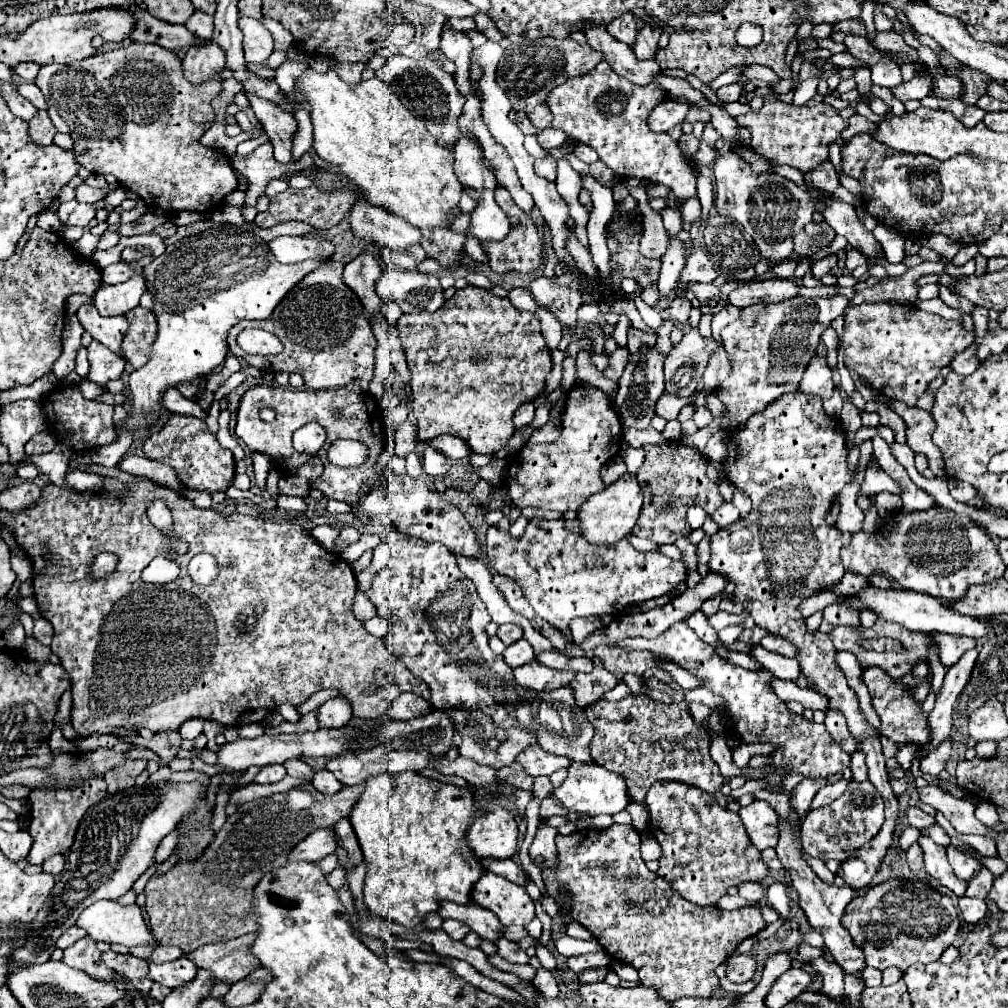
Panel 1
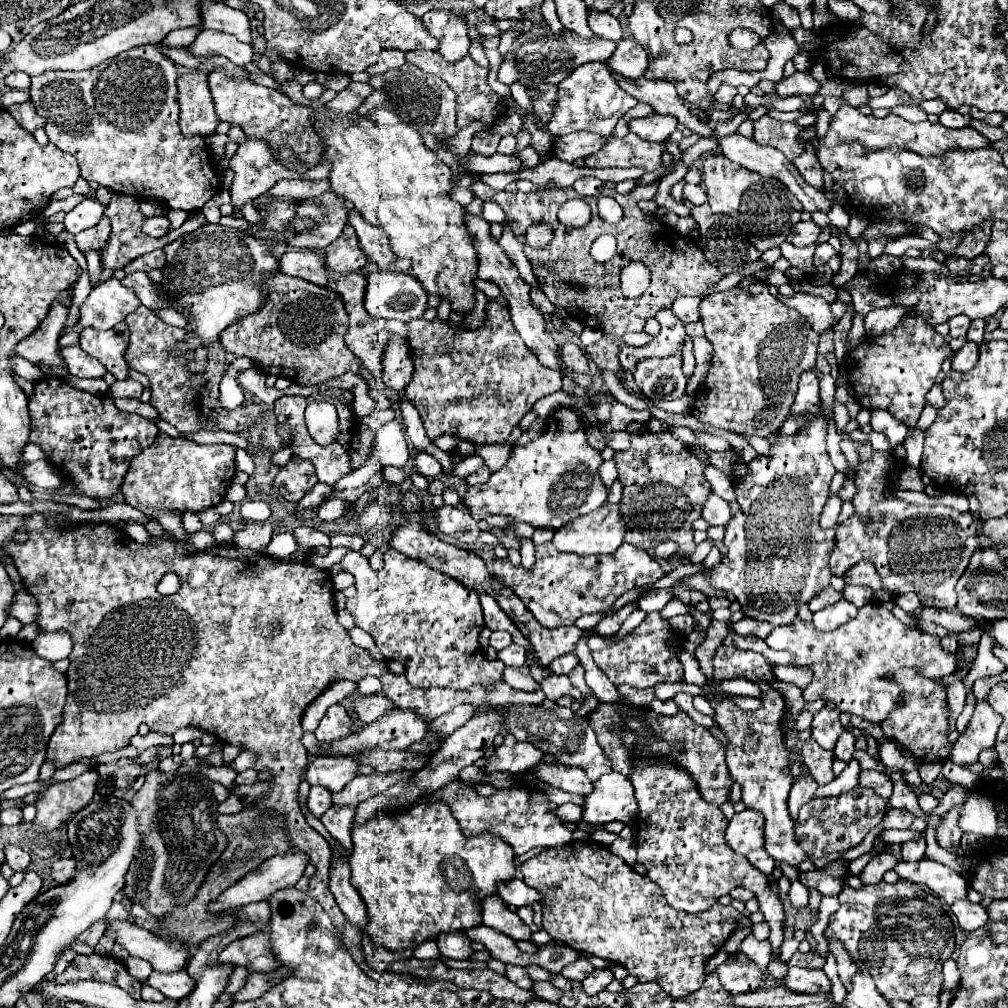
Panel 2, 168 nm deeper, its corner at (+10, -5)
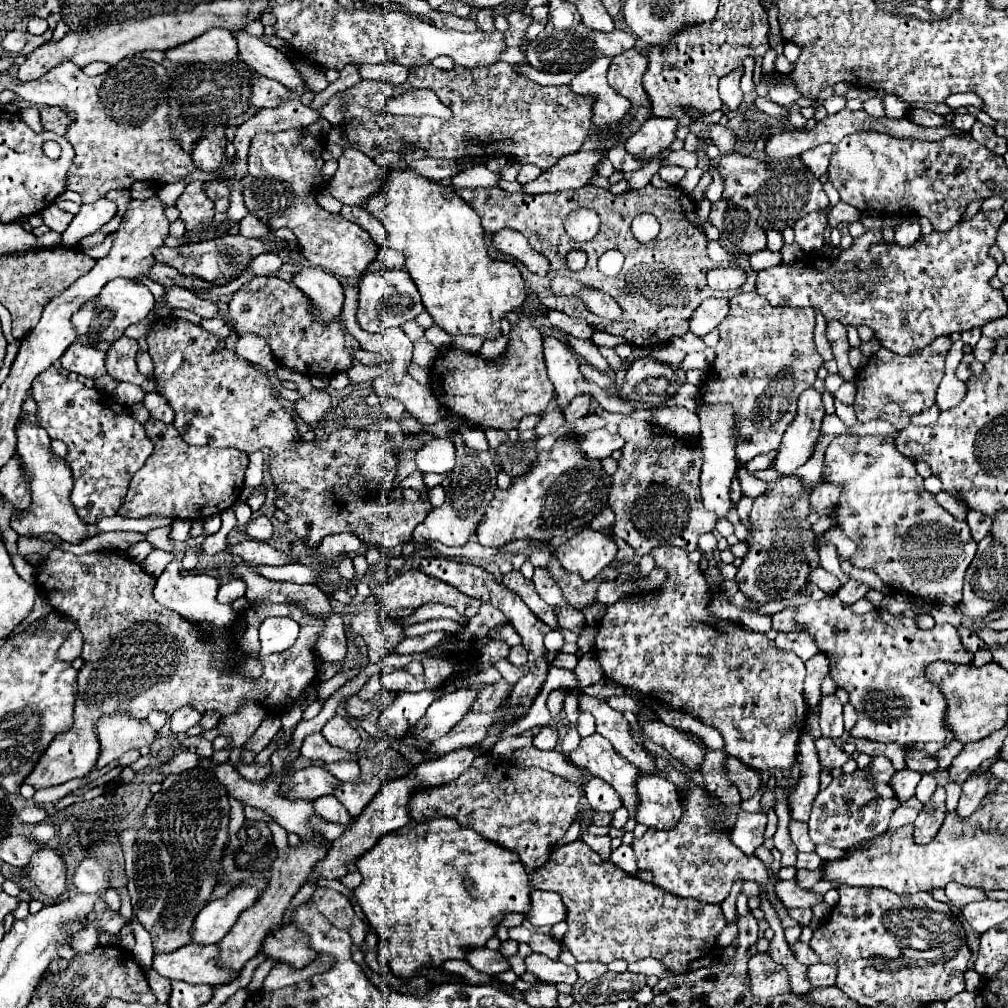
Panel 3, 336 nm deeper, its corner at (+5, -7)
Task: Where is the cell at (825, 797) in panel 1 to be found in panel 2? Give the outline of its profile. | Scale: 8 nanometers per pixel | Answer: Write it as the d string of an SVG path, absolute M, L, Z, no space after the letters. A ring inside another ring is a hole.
M852 759L838 777L834 777L828 785L818 787L816 795L818 795L818 797L836 797L836 795L840 795L840 793L846 793L846 791L850 791L850 789L854 789L854 787L858 785L860 773L862 773L860 763L858 763L856 759Z

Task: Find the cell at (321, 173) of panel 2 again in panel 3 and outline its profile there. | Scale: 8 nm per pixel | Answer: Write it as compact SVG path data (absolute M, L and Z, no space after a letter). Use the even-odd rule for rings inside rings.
M247 213L241 223L239 223L239 233L243 237L257 237L257 239L263 239L267 233L269 233L269 227L265 223L261 223L261 219L257 219L253 213Z

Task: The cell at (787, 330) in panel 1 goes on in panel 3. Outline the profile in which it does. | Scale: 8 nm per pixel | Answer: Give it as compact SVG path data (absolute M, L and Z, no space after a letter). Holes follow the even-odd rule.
M741 293L741 295L735 295L731 301L729 301L729 313L727 317L719 323L717 327L719 331L719 345L717 345L717 357L715 357L715 363L713 367L707 371L707 381L703 385L703 403L705 405L717 405L717 403L731 403L733 405L733 419L735 419L735 429L739 431L737 435L737 455L739 457L747 457L747 461L751 461L755 455L759 453L767 453L771 449L777 449L781 445L781 439L783 439L783 433L787 431L787 427L791 425L795 413L797 413L797 401L799 401L799 395L813 387L813 381L817 379L817 371L819 367L823 365L823 359L821 355L817 353L815 349L815 343L813 343L813 331L815 331L815 311L811 307L771 307L765 299L761 299L757 293Z

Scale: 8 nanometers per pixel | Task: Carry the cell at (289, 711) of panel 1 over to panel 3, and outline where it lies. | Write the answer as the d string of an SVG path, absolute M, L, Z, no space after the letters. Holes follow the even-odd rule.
M321 733L305 737L301 755L311 759L313 763L341 763L341 761L359 763L359 751L345 751L341 747L333 747L327 743L327 739Z

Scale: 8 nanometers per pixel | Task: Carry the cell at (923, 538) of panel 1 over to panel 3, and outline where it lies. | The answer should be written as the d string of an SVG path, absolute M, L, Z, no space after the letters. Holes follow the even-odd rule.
M837 437L835 441L831 441L825 449L825 467L829 471L829 479L827 481L835 481L839 485L843 485L843 495L839 499L839 527L845 531L845 535L855 541L857 545L857 551L851 555L851 565L855 567L869 567L873 569L887 587L891 589L897 589L901 593L907 593L909 597L913 599L925 599L927 603L931 605L949 605L949 607L955 607L961 603L961 589L963 589L963 575L965 575L965 569L969 567L969 563L973 561L975 557L975 551L977 551L977 543L975 539L971 537L971 529L967 525L967 521L957 521L947 509L943 509L929 491L925 491L923 487L923 477L915 471L915 463L911 459L907 459L903 453L899 453L895 441L891 437Z

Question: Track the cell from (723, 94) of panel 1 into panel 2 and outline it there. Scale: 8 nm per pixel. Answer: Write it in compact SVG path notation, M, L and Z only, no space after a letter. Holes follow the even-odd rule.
M720 85L714 97L716 97L716 101L720 105L730 105L732 99L736 97L736 87L732 87L732 85Z

